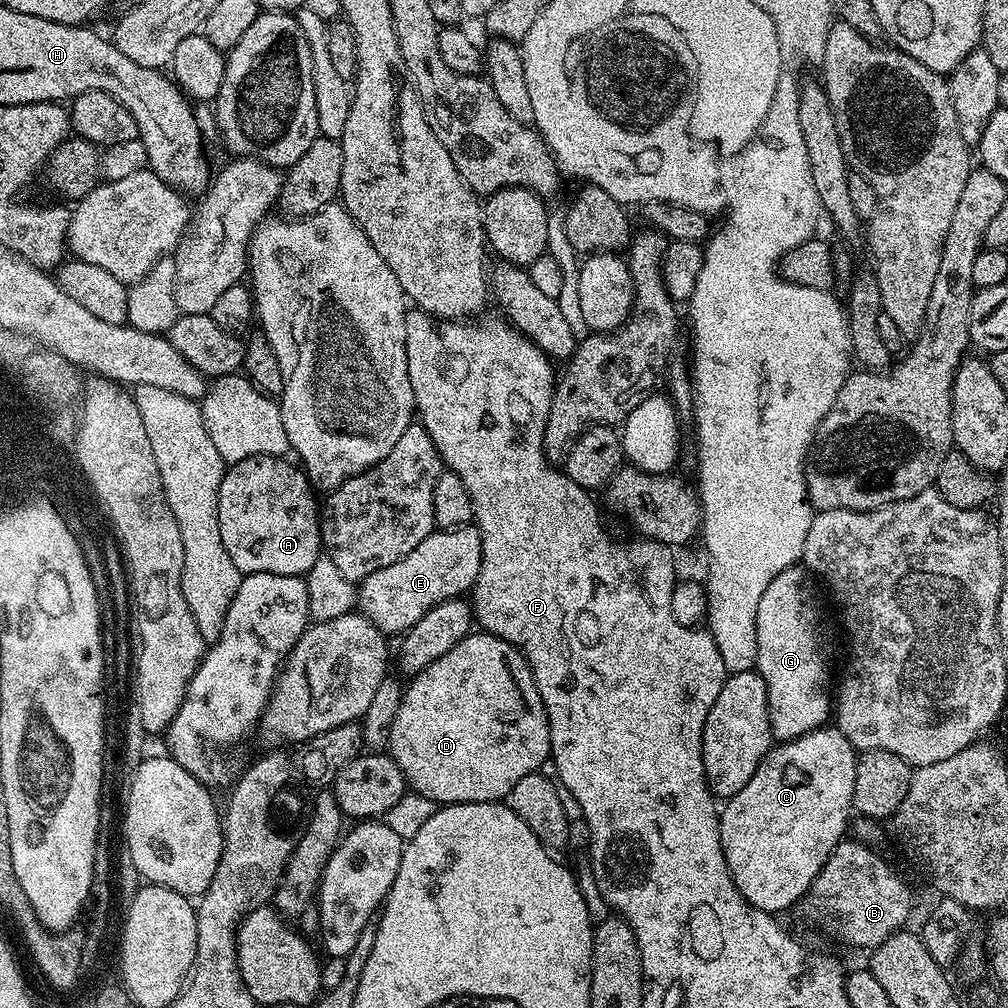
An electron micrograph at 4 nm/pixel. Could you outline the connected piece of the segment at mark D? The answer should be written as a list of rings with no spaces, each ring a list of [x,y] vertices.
[[[476,630],[462,642],[458,642],[438,662],[430,662],[426,670],[422,670],[418,675],[411,677],[407,681],[404,689],[404,697],[398,706],[398,718],[394,718],[394,726],[388,735],[387,751],[402,770],[407,787],[413,793],[432,799],[438,806],[449,804],[490,804],[503,801],[514,790],[514,786],[520,779],[526,778],[526,774],[541,771],[549,763],[552,747],[550,746],[550,726],[548,725],[548,715],[542,702],[542,694],[538,694],[538,686],[534,682],[534,674],[530,670],[527,658],[519,652],[510,642],[498,638],[494,634],[483,630]]]

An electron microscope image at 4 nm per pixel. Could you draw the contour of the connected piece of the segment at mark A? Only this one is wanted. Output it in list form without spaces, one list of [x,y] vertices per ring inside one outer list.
[[[251,456],[225,471],[218,490],[218,530],[222,530],[226,554],[234,558],[234,566],[238,566],[241,574],[269,572],[304,576],[317,567],[316,559],[322,556],[318,496],[303,467],[293,464],[284,456]]]

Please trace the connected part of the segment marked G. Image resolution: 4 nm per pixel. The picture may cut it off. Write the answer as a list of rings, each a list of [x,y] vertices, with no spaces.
[[[793,566],[787,568],[786,570],[782,570],[782,574],[778,574],[778,578],[774,578],[774,582],[770,582],[770,586],[766,586],[766,591],[762,593],[762,599],[758,601],[758,618],[756,619],[756,629],[758,630],[758,658],[756,659],[756,666],[755,671],[760,673],[760,677],[762,678],[762,682],[766,682],[766,690],[768,691],[768,713],[770,714],[770,722],[772,723],[772,735],[775,737],[777,741],[783,742],[786,740],[793,740],[794,738],[798,738],[799,736],[804,736],[808,732],[812,732],[815,728],[822,728],[825,727],[829,723],[830,720],[830,713],[833,711],[834,708],[834,700],[833,697],[830,695],[830,688],[828,692],[828,659],[832,656],[832,648],[828,645],[828,640],[824,637],[824,628],[820,625],[820,600],[816,597],[816,588],[814,585],[813,577],[809,575],[807,571],[803,567],[800,566]]]

